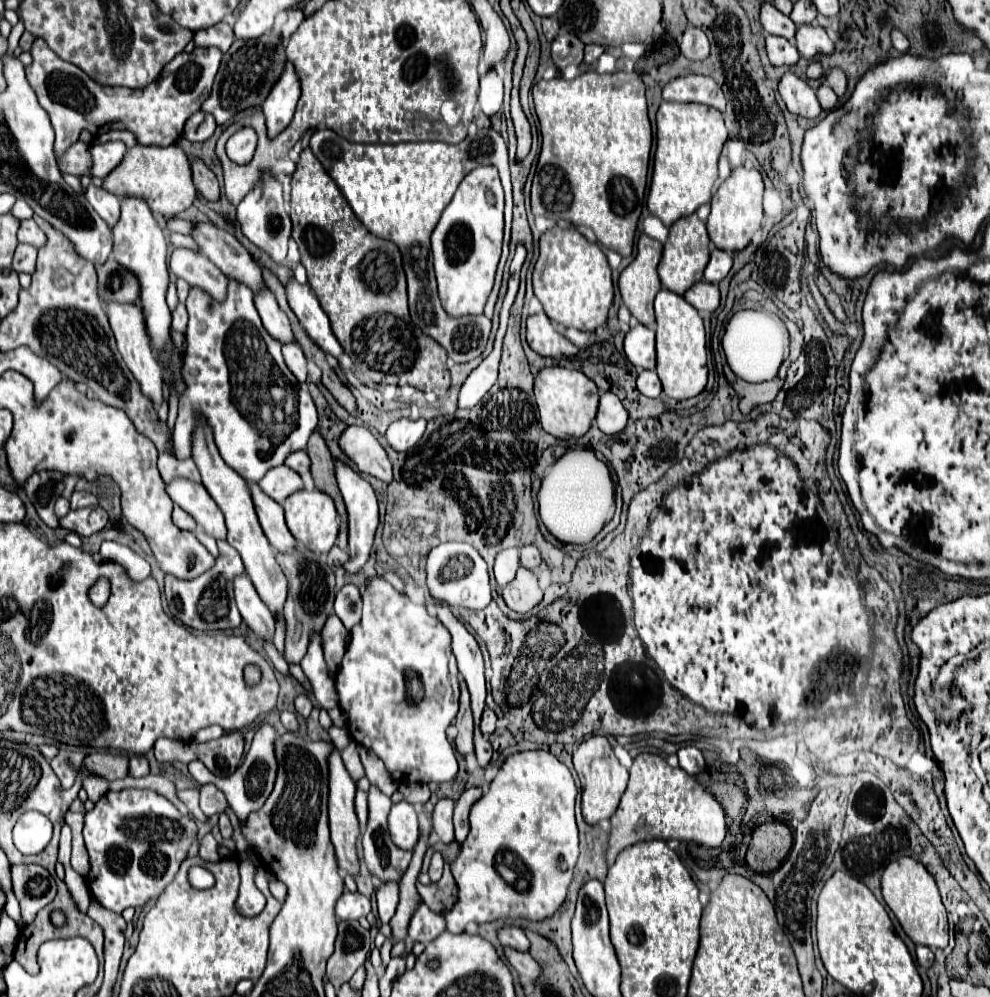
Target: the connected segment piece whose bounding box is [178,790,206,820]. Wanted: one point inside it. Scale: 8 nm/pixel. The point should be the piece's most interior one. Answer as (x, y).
(190, 797)

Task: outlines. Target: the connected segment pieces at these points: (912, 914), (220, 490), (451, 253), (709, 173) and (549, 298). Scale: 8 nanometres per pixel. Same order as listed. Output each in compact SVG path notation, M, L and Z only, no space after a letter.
M914 858L892 860L882 874L882 896L884 896L884 902L888 904L888 908L898 918L902 930L914 944L922 944L928 948L946 948L948 946L946 908L940 900L934 878L920 862L916 862Z
M200 420L198 428L194 430L194 446L192 446L192 460L196 462L200 476L202 476L202 484L206 486L208 494L216 500L216 504L220 506L220 510L224 512L226 518L226 528L228 528L228 544L232 548L238 550L246 574L252 580L258 596L262 598L262 602L270 608L274 620L278 618L278 614L284 614L284 602L286 602L288 594L288 581L284 578L276 558L274 558L274 548L270 548L268 538L264 536L256 512L254 512L254 504L250 498L250 490L248 484L242 476L238 476L234 470L228 468L228 464L220 458L216 444L212 440L212 432L210 428L204 424L204 420Z
M494 166L472 170L458 186L432 232L432 256L442 306L452 316L482 314L494 284L504 230L504 190Z
M662 102L656 112L656 154L654 172L648 192L648 210L658 216L664 226L690 216L700 204L710 202L712 186L718 178L718 156L728 138L722 114L704 104Z
M550 228L540 236L540 256L538 262L534 266L534 276L532 276L532 284L534 284L534 294L536 298L542 302L546 316L564 328L576 328L576 330L584 330L584 332L594 332L598 326L602 326L608 318L608 308L612 304L614 298L614 286L612 286L612 272L610 266L606 262L604 252L600 250L598 244L586 240L576 228Z

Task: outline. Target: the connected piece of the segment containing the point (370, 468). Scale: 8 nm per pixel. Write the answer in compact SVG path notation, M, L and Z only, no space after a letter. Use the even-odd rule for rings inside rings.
M348 426L340 436L340 448L342 452L358 466L360 472L372 474L386 484L392 480L392 464L380 446L380 442L374 438L374 434L364 426Z

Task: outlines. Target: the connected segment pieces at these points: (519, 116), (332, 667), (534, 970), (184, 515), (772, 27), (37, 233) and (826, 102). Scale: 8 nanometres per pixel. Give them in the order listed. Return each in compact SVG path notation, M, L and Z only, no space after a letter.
M516 86L516 96L512 94L512 102L516 106L512 106L512 122L514 122L514 128L516 128L516 140L518 140L518 150L516 150L516 160L524 160L526 154L530 152L530 124L520 108L520 100L518 100L518 86Z
M330 616L322 628L322 648L324 648L324 660L328 664L328 670L332 674L336 674L340 660L346 652L346 644L348 644L348 630L344 628L344 624L336 618Z
M504 946L504 956L516 968L522 980L536 980L540 976L540 966L528 952L514 952L514 948Z
M174 506L174 512L172 512L172 520L174 520L174 524L178 526L178 528L182 528L182 530L194 530L196 528L196 522L194 522L194 518L188 514L188 512L184 512L182 508L178 508L178 506Z
M770 2L762 4L762 8L760 8L760 24L766 34L782 36L782 38L788 38L790 42L794 40L796 24L786 14L778 12Z
M30 218L30 220L22 220L20 222L20 230L18 230L18 240L22 244L30 244L36 250L42 248L42 244L46 244L46 234L40 230L40 226Z
M826 84L818 86L816 90L816 96L818 96L818 102L824 110L832 110L836 104L838 104L838 96L832 92L832 88L828 88Z

